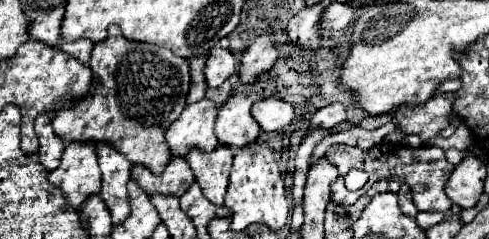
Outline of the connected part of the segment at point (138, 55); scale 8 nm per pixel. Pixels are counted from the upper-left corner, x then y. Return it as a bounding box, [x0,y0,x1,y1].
[53,25,189,175]

